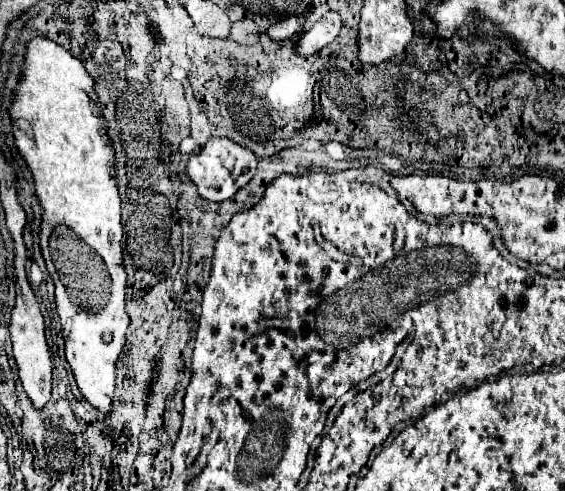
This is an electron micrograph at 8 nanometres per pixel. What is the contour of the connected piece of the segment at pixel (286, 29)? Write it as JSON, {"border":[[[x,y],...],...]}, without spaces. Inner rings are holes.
{"border":[[[291,16],[291,18],[287,18],[287,20],[283,20],[283,22],[279,22],[279,24],[275,24],[275,26],[271,26],[269,28],[269,36],[271,36],[271,40],[283,40],[283,38],[293,38],[295,34],[299,34],[301,32],[301,28],[303,28],[303,18],[301,16]]]}

